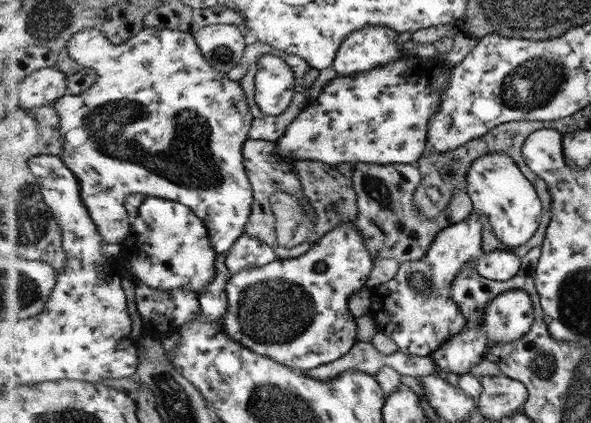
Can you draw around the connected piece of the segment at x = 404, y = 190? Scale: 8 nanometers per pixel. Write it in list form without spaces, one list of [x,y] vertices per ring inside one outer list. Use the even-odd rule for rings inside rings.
[[[357,163],[352,170],[353,189],[357,198],[359,233],[373,260],[393,258],[399,265],[425,259],[438,234],[445,228],[469,218],[473,204],[465,189],[455,189],[450,208],[433,219],[423,218],[414,201],[421,186],[421,170],[411,164]]]

